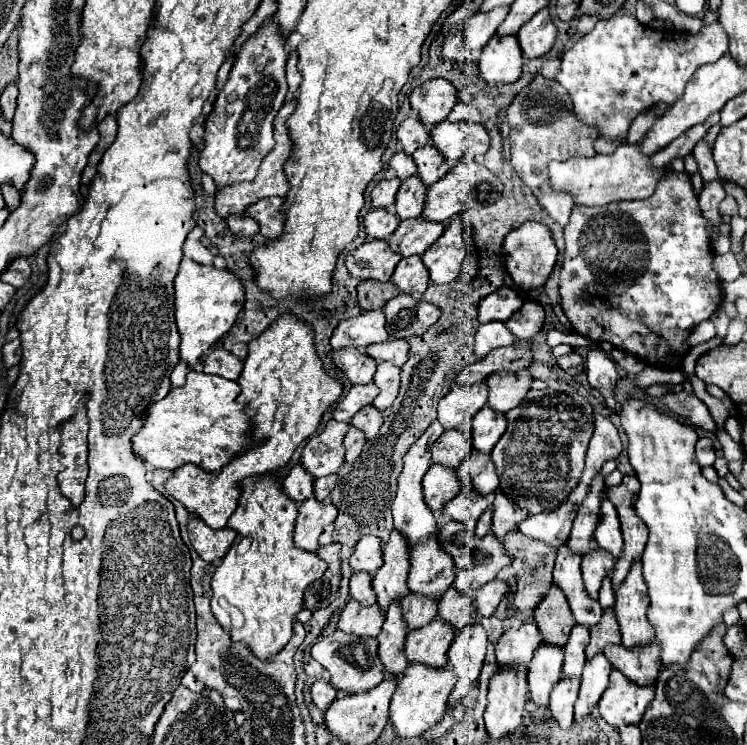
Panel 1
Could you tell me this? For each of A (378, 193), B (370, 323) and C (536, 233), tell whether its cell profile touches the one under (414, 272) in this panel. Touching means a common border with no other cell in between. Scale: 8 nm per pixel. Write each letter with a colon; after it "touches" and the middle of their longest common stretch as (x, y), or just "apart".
A: apart
B: apart
C: apart

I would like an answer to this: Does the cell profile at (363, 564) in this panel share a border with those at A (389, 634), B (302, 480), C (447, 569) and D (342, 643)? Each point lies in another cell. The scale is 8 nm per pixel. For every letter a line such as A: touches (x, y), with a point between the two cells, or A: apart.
A: apart
B: apart
C: apart
D: apart

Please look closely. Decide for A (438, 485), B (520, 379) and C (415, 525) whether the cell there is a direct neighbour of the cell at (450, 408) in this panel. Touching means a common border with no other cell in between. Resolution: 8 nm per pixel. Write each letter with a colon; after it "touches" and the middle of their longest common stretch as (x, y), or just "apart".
A: apart
B: touches (487, 390)
C: touches (440, 424)

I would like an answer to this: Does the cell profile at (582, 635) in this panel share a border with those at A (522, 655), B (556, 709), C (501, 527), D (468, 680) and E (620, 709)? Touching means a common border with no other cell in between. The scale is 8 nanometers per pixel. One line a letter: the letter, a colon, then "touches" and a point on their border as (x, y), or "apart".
A: apart
B: touches (570, 677)
C: apart
D: apart
E: apart

